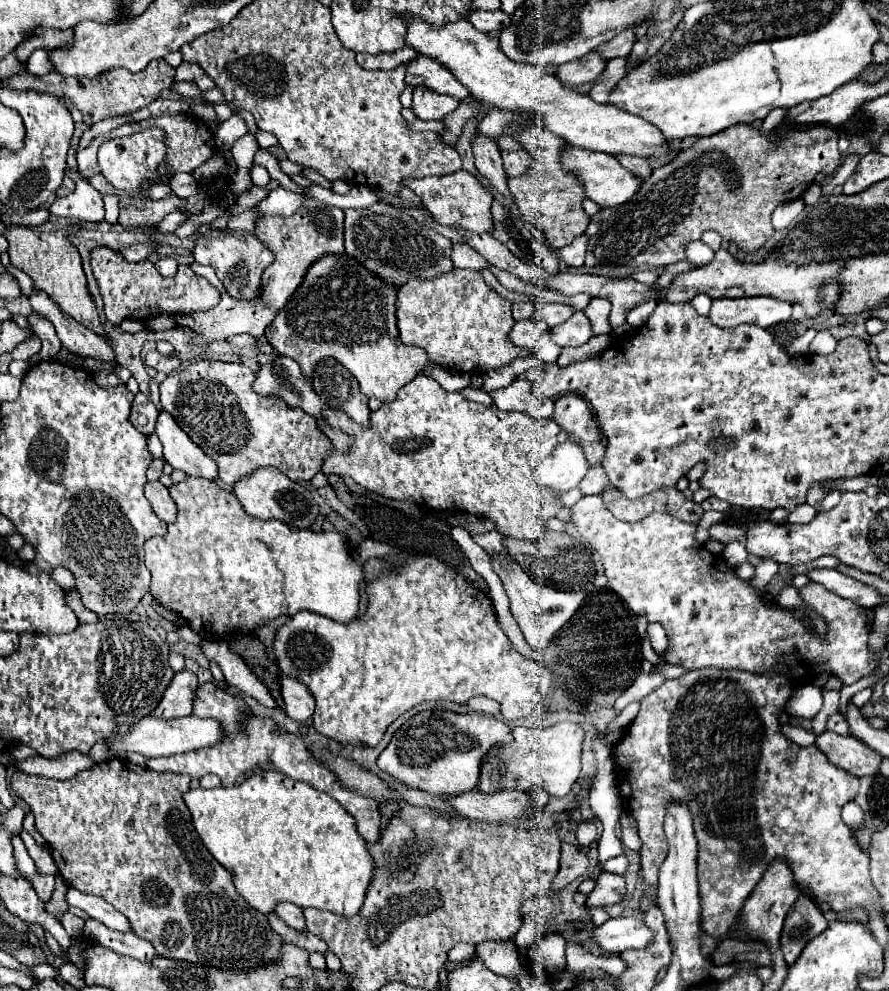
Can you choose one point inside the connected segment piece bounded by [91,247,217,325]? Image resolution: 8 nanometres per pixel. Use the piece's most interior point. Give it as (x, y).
(137, 290)

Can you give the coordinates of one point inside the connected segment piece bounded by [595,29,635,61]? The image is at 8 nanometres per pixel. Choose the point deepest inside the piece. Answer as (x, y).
(620, 46)

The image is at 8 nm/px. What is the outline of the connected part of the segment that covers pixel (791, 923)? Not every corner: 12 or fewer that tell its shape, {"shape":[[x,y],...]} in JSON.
{"shape":[[807,895],[793,903],[781,933],[787,965],[827,929]]}

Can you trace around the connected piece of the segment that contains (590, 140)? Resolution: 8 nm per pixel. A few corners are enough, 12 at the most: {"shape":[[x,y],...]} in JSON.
{"shape":[[413,15],[407,47],[447,67],[473,97],[537,111],[569,145],[671,163],[645,119],[511,61],[467,19]]}

